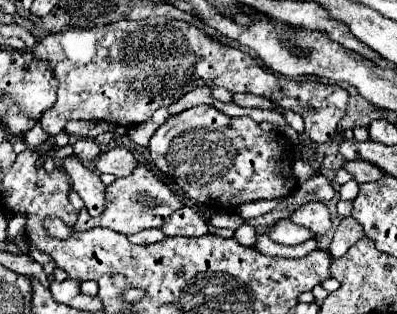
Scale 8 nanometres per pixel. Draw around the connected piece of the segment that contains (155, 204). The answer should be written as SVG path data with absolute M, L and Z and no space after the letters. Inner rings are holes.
M138 164L136 170L128 178L116 178L106 188L106 200L108 200L108 206L98 218L90 216L88 210L80 210L78 220L76 220L76 224L72 228L66 226L60 218L46 218L44 220L44 228L54 238L68 238L74 232L90 230L94 226L104 226L104 228L110 228L114 232L120 232L120 234L128 236L128 234L140 232L144 228L160 228L164 224L164 220L174 210L178 210L182 206L182 202L170 192L170 188L160 178L156 178L152 172L148 172L142 164Z

